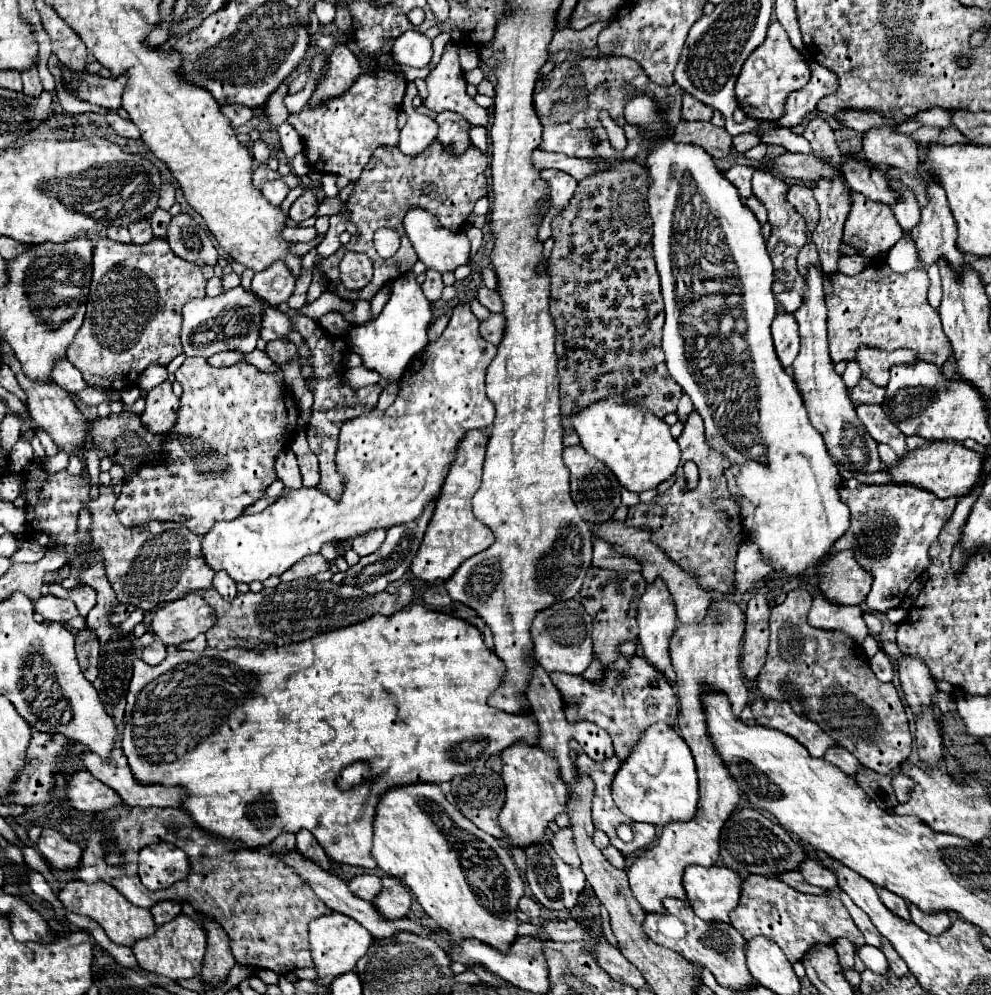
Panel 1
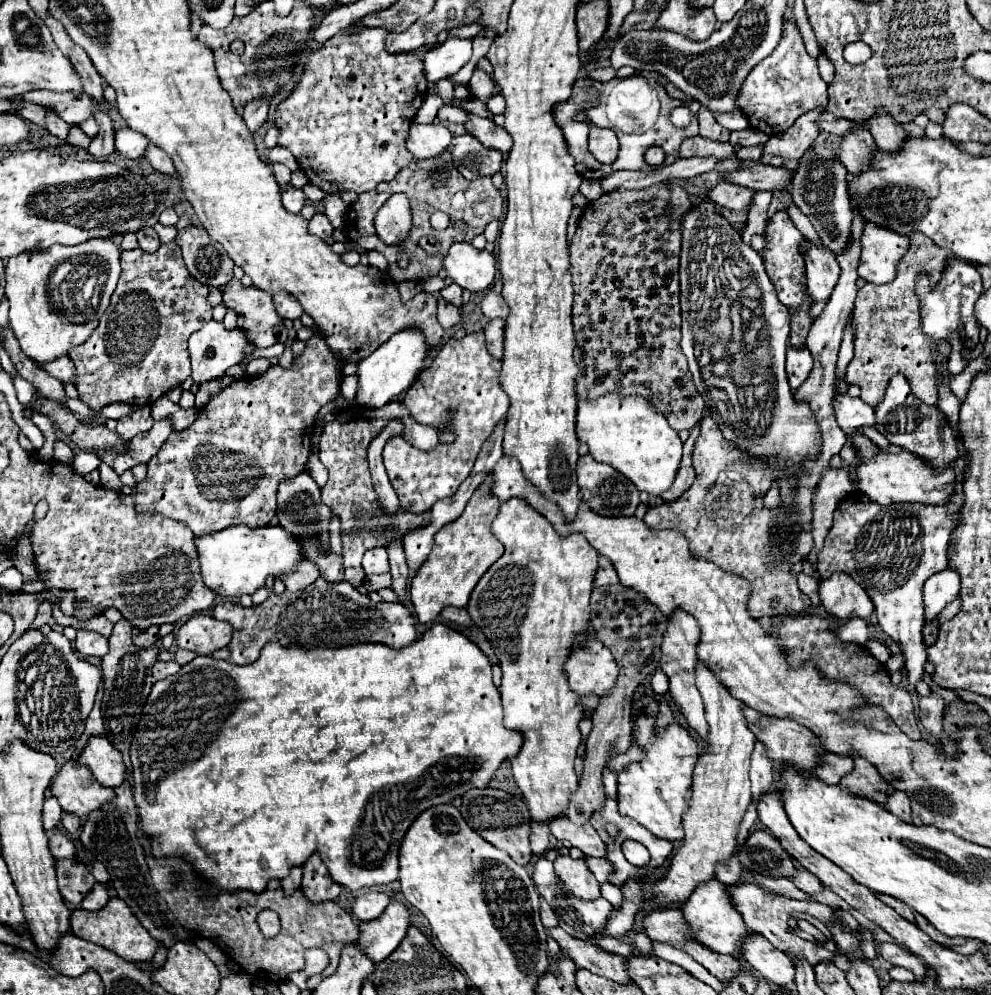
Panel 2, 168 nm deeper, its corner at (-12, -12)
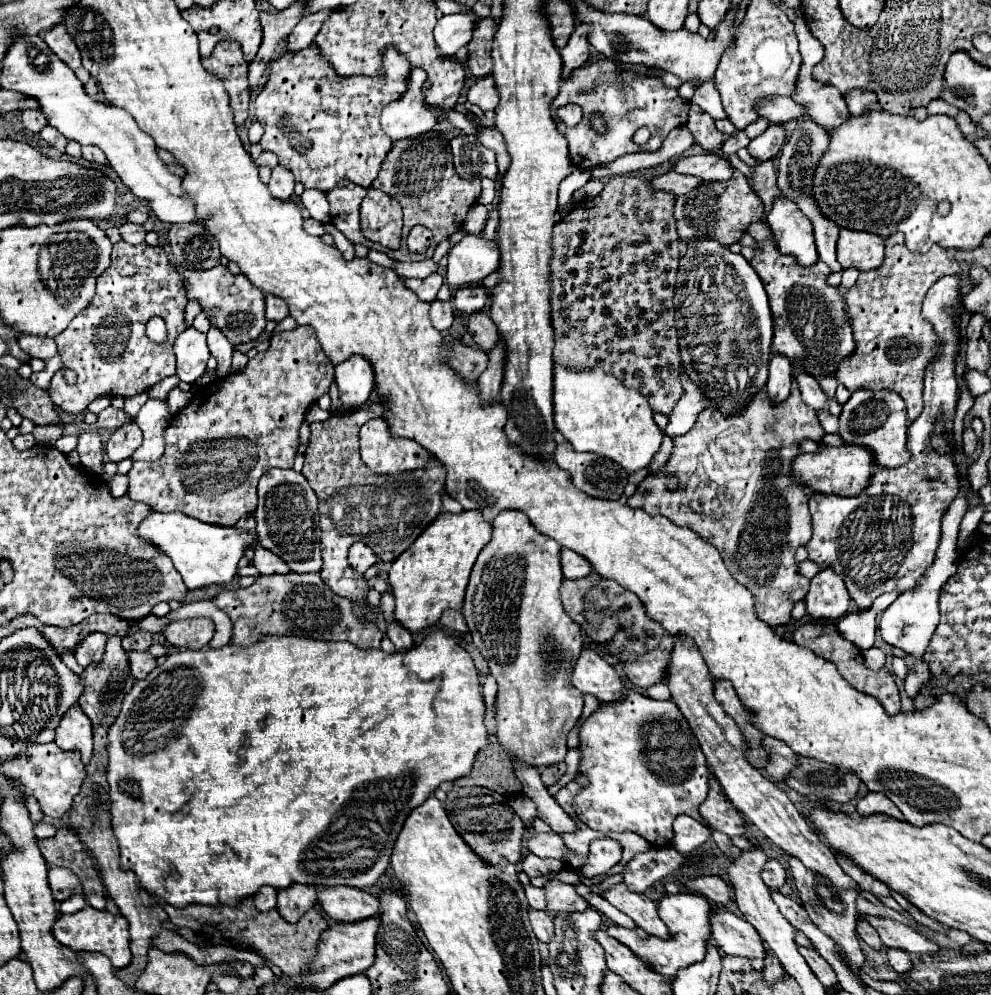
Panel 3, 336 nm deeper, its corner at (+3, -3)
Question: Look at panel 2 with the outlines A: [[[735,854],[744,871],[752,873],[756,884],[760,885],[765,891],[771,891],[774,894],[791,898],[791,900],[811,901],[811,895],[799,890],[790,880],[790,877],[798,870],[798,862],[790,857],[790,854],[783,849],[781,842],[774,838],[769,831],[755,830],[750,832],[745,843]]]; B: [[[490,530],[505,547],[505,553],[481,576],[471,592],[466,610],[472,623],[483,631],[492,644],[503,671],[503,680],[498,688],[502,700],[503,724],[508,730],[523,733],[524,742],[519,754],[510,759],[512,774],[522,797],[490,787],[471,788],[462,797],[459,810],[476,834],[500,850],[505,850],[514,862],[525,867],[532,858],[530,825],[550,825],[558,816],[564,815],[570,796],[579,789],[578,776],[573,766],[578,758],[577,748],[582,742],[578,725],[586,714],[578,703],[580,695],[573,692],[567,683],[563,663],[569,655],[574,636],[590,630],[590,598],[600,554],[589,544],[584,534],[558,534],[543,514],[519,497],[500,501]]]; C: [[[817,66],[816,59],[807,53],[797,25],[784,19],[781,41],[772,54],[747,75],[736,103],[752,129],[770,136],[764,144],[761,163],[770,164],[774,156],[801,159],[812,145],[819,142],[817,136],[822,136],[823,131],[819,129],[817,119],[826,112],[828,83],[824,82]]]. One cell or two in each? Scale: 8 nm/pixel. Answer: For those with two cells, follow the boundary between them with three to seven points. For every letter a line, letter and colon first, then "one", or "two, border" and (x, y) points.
A: two, border (754, 875), (772, 877), (789, 878)
B: two, border (523, 797), (527, 810), (531, 823)
C: two, border (824, 109), (819, 107), (809, 109), (786, 130), (774, 133), (770, 137)

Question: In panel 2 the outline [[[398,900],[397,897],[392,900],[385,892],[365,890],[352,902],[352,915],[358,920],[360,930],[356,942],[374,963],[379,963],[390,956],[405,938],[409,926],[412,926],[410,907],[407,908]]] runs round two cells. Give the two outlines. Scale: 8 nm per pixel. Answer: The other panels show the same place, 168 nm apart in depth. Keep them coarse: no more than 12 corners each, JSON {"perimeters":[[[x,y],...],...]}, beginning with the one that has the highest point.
{"perimeters":[[[363,891],[352,902],[360,921],[377,918],[392,899],[385,892]],[[393,899],[358,923],[356,942],[374,963],[390,956],[412,926],[410,907]]]}

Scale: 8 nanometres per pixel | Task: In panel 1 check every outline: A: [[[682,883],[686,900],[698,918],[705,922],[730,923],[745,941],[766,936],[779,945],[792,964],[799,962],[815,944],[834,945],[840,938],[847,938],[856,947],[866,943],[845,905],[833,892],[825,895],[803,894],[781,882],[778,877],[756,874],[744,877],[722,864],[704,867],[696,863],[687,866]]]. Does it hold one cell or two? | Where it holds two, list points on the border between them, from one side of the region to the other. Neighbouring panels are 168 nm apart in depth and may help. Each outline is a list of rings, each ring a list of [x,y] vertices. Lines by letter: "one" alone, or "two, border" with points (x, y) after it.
A: two, border (742, 876), (739, 883), (738, 902), (729, 913), (730, 922)

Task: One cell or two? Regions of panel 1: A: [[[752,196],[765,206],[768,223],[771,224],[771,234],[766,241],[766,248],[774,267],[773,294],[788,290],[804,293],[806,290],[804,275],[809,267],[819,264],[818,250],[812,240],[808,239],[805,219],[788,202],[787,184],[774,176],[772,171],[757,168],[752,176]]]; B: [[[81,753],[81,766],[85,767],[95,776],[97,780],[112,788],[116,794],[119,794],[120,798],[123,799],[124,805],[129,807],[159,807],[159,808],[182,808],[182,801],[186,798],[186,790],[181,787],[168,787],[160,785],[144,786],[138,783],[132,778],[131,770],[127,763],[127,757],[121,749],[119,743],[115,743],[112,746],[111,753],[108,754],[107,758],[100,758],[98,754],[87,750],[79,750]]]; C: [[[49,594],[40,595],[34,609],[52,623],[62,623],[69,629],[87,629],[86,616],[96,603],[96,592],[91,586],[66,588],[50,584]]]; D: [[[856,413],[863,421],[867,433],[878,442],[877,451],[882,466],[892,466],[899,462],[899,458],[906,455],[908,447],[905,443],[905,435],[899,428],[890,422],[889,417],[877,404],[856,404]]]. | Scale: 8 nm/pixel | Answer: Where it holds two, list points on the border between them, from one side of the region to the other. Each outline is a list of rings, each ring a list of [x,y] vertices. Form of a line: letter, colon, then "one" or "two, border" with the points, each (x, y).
A: two, border (808, 239), (795, 256), (795, 265), (803, 275)
B: one
C: two, border (49, 593), (63, 599), (68, 599), (85, 618)
D: two, border (878, 443), (880, 441), (886, 443), (899, 457)

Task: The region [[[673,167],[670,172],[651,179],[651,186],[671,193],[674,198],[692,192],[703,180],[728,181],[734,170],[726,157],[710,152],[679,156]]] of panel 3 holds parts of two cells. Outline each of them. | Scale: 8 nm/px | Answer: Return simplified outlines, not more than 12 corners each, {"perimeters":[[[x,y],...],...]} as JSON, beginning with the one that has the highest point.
{"perimeters":[[[712,153],[679,156],[672,171],[728,181],[733,166]],[[675,171],[651,179],[654,190],[674,198],[692,192],[703,179]]]}

